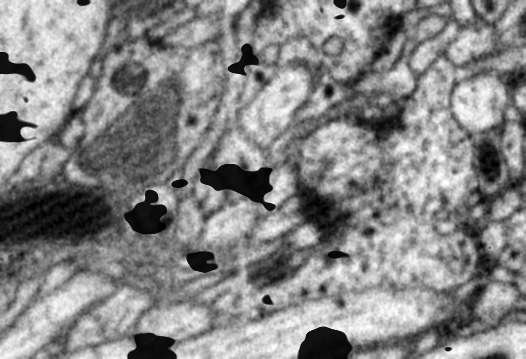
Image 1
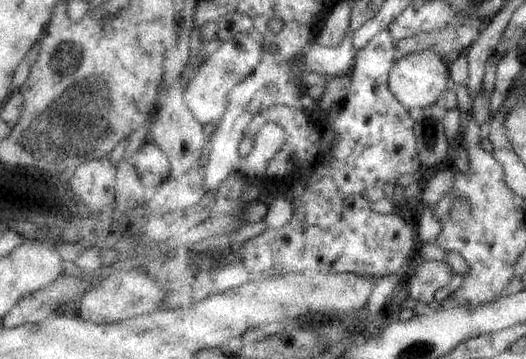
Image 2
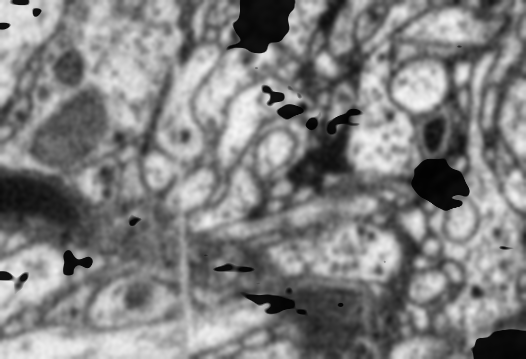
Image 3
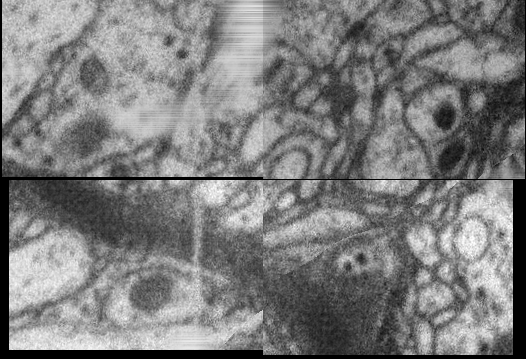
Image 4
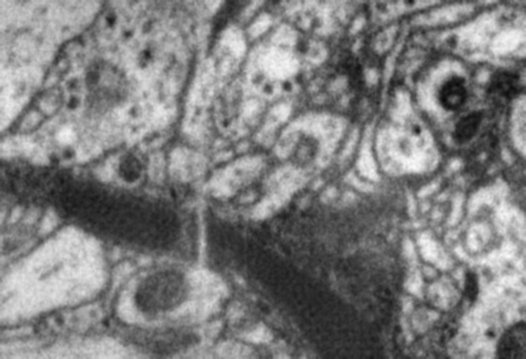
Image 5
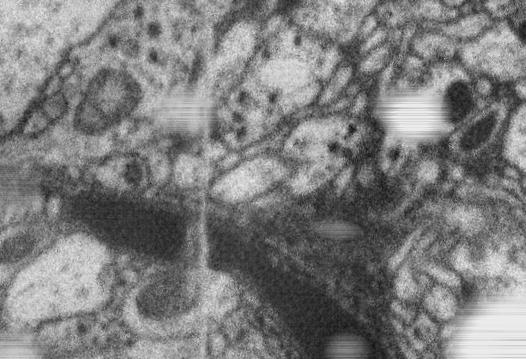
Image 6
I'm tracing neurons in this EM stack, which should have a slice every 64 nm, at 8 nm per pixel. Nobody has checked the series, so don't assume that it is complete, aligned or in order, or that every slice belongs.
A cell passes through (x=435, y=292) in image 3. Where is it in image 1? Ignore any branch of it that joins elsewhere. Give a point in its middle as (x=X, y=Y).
(x=491, y=306)

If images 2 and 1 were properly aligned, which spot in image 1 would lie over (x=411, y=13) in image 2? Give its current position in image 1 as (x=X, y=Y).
(x=470, y=33)

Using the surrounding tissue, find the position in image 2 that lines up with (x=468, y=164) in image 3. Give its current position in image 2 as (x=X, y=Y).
(x=464, y=153)

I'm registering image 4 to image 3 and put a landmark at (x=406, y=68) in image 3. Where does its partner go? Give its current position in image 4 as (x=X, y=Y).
(x=425, y=98)

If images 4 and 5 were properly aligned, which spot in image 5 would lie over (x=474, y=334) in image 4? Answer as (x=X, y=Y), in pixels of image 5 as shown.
(x=485, y=330)

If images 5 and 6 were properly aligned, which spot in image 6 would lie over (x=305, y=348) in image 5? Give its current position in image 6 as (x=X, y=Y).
(x=304, y=358)

